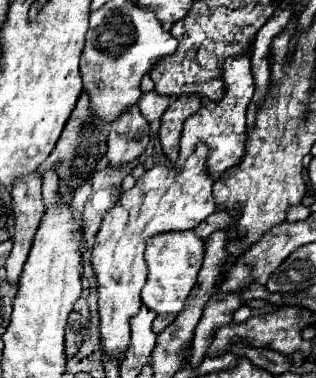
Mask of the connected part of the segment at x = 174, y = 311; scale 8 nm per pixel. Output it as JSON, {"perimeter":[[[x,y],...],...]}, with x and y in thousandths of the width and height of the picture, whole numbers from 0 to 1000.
{"perimeter":[[[608,608],[532,614],[475,630],[462,646],[468,741],[449,762],[456,810],[487,820],[500,836],[563,836],[582,820],[589,788],[620,751],[639,688],[646,688],[646,635],[633,635]]]}

